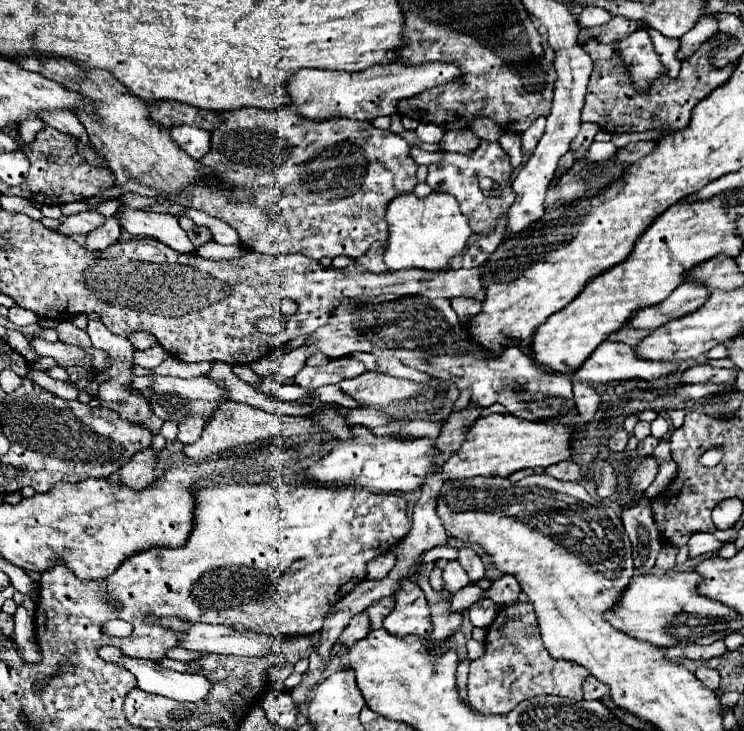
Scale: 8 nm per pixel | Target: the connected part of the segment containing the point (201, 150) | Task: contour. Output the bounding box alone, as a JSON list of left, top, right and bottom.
[170,125,210,159]

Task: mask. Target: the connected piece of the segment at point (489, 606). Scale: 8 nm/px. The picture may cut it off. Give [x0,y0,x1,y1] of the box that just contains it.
[469,599,500,628]

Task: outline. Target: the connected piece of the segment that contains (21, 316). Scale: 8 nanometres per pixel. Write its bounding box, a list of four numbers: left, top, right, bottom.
[8,305,40,329]

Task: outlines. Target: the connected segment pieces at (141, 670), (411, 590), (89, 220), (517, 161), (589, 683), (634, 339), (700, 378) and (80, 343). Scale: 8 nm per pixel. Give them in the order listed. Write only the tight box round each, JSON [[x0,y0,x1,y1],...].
[[98,646,210,703],[384,579,430,639],[58,211,104,235],[500,133,524,167],[582,675,610,699],[612,329,648,345],[680,365,710,383],[56,321,90,347]]

